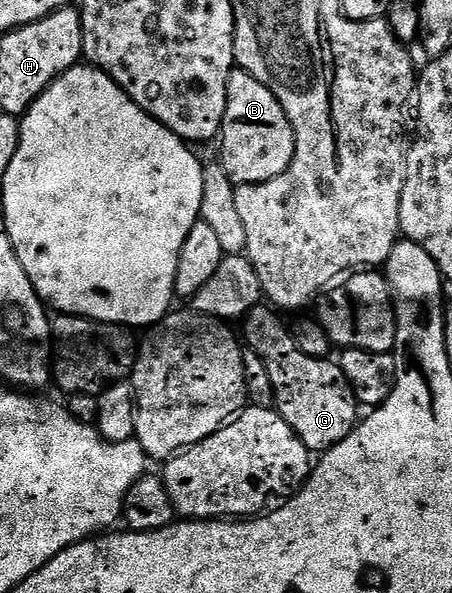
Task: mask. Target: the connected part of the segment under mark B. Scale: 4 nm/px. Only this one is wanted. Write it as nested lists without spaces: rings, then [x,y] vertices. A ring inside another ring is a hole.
[[[242,71],[231,74],[227,117],[223,121],[221,142],[223,141],[223,159],[227,163],[226,176],[236,186],[278,182],[295,162],[295,128],[291,126],[289,115],[281,107],[279,98],[279,94],[265,83],[253,79],[253,75]]]

